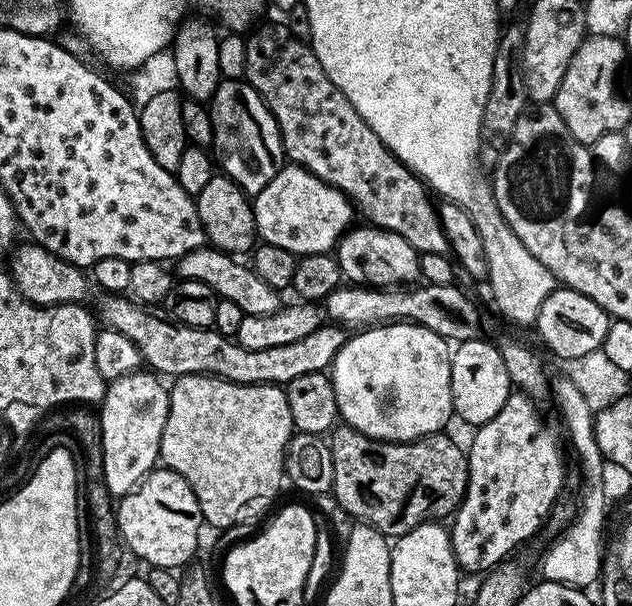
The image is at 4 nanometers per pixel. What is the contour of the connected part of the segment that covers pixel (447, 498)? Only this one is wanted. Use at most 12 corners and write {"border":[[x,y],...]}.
{"border":[[439,432],[331,433],[332,497],[387,539],[440,522],[469,459]]}

